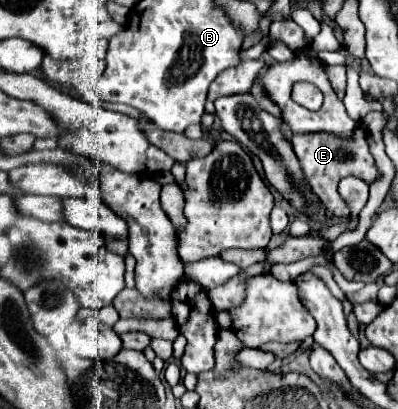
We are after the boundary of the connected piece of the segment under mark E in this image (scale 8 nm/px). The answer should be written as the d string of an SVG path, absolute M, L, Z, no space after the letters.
M357 123L353 135L355 137L351 137L347 141L335 133L299 133L299 135L291 137L293 149L299 157L299 163L303 165L303 171L307 173L307 179L311 181L311 185L315 185L315 193L319 193L319 199L323 201L325 209L331 211L335 217L347 217L351 213L347 203L343 201L343 197L337 191L337 185L343 177L353 175L353 177L363 179L369 185L381 177L381 173L375 167L375 159L369 151L367 139L357 137L357 135L367 135L365 127L361 123Z

